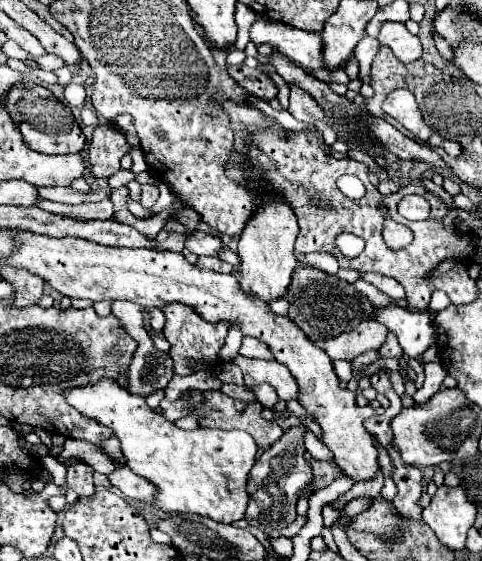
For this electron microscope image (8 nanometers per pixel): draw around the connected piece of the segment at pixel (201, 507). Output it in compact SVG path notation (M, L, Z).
M110 378L68 390L66 402L108 426L120 438L126 466L156 486L154 504L166 514L198 514L222 524L244 518L248 506L246 480L258 452L254 438L244 430L176 428L158 410L148 408L144 398L132 396Z

